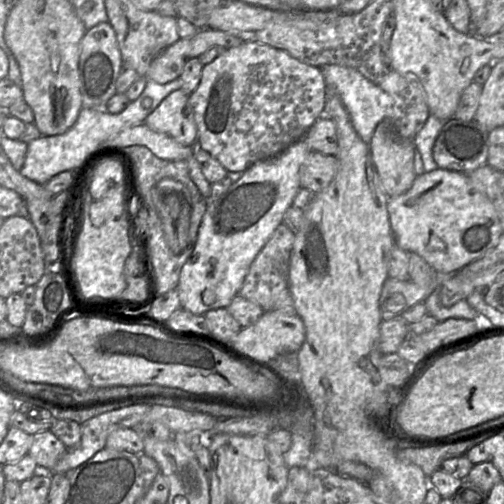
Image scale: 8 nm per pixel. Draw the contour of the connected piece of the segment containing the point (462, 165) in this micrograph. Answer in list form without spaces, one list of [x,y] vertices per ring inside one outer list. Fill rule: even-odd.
[[[449,119],[435,140],[433,159],[440,169],[470,173],[487,164],[488,136],[474,120]]]

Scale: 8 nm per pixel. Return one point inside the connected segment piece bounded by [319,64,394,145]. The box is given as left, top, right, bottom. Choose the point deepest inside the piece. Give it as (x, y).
(367, 105)

